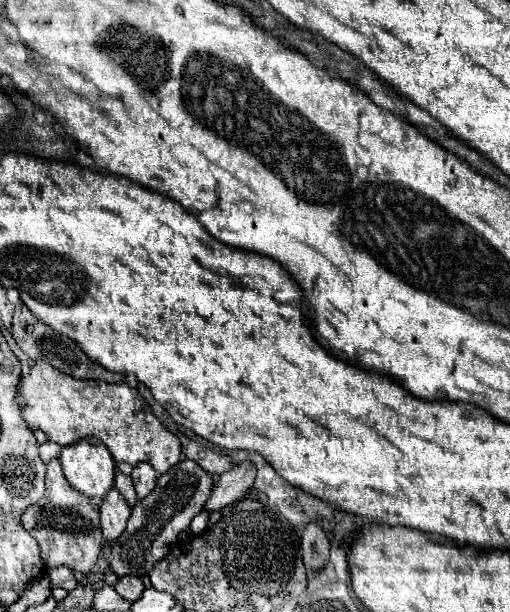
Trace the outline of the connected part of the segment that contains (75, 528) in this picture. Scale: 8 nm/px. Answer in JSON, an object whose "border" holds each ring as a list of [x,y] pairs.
{"border":[[[59,462],[47,464],[43,502],[45,502],[43,506],[29,508],[25,512],[27,522],[23,522],[23,528],[27,528],[27,532],[33,534],[33,520],[39,520],[37,542],[43,552],[43,562],[47,564],[47,568],[67,566],[81,574],[89,574],[99,558],[99,548],[103,542],[101,524],[99,524],[99,506],[69,486]]]}

